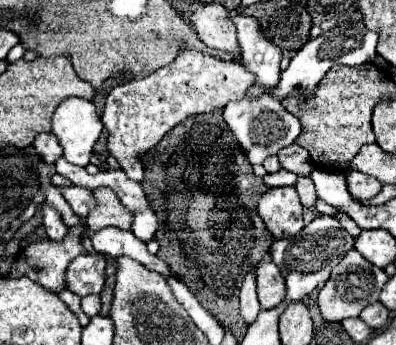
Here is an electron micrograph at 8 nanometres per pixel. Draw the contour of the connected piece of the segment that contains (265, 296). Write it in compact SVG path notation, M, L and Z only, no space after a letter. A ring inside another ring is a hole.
M272 261L256 267L256 279L258 279L258 301L262 309L272 309L284 301L286 297L284 277Z

